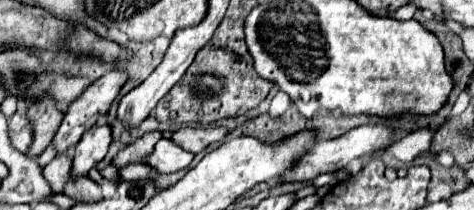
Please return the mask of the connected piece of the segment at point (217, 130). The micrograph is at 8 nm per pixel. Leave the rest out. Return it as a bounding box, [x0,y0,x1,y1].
[170,127,228,153]

